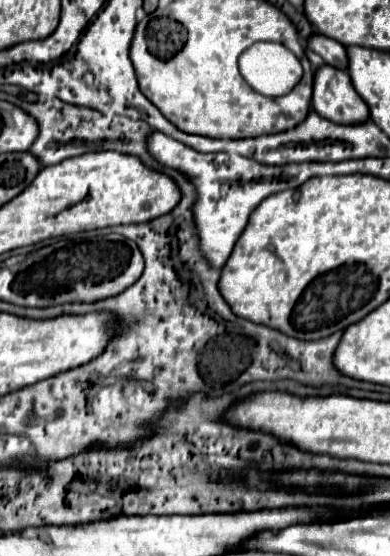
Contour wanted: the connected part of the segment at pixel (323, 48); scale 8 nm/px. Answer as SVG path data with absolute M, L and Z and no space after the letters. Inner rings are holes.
M313 35L309 39L309 49L317 51L327 65L343 71L347 69L347 49L345 45L339 45L339 41L331 41L329 37L323 37L323 35Z

